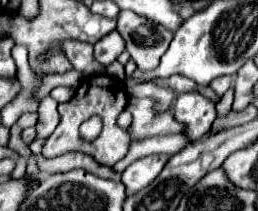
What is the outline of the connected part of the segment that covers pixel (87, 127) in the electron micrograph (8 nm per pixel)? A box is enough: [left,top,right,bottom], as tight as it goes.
[81,116,103,142]

